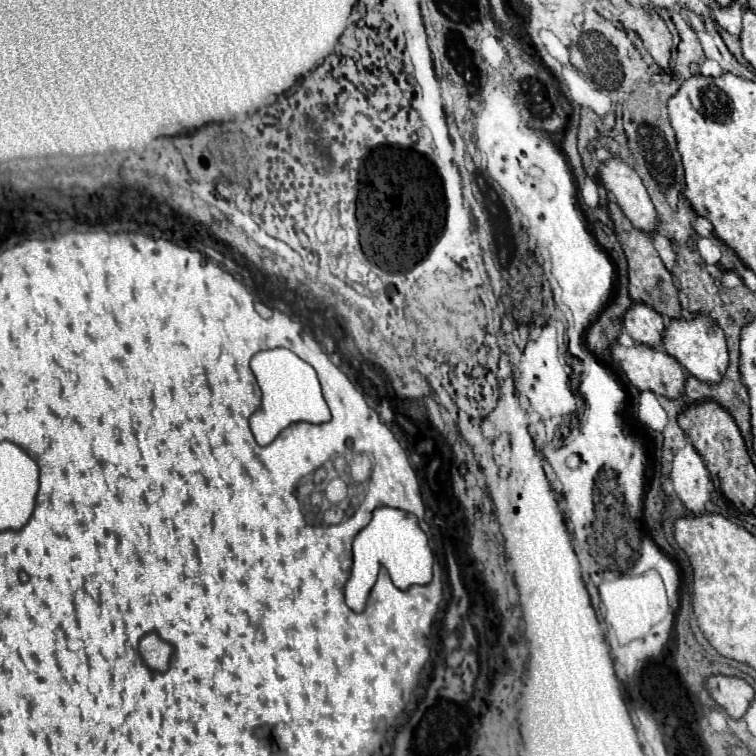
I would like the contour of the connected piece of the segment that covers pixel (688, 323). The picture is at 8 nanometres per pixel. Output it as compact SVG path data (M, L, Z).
M694 316L690 320L670 320L670 326L664 332L664 344L662 348L674 356L690 376L698 378L704 384L716 386L722 382L722 376L728 368L728 350L724 332L718 328L718 324L708 316Z

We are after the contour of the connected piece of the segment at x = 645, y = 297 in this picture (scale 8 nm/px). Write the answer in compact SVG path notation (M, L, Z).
M616 202L608 204L608 214L614 222L616 238L622 244L622 250L624 250L626 260L628 260L628 278L630 278L630 298L632 298L632 302L650 304L650 308L654 308L662 316L680 318L682 316L682 306L680 306L680 300L678 300L678 290L674 286L672 274L666 270L666 266L662 264L662 260L660 260L660 256L654 248L652 236L636 230Z

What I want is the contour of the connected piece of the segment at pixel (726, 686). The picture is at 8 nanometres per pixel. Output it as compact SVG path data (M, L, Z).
M710 676L706 680L706 688L716 704L720 704L724 712L734 720L740 720L754 700L754 688L740 678Z

